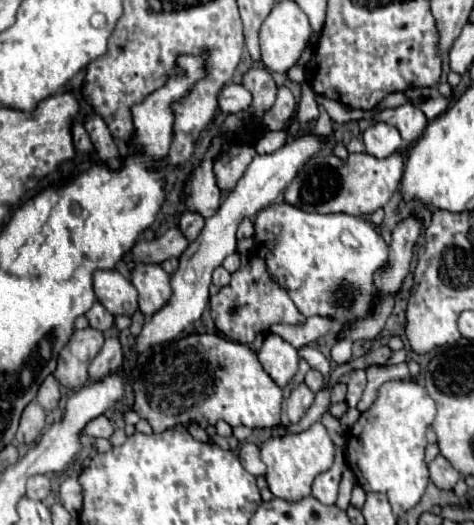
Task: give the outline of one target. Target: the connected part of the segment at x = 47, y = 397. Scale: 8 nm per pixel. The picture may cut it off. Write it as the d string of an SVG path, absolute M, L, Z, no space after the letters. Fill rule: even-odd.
M47 377L41 387L39 387L39 393L37 393L37 403L45 409L45 411L53 411L57 409L59 405L59 399L61 399L61 391L59 391L59 383L55 377Z

